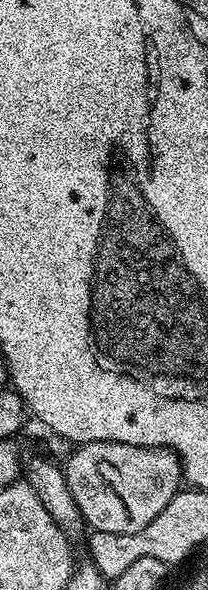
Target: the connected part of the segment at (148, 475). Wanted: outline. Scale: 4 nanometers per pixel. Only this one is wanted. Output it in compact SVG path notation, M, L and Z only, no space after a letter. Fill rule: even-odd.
M89 441L78 446L79 449L71 458L65 462L65 472L67 474L69 490L72 492L73 499L76 500L77 507L80 509L82 520L97 532L137 532L148 527L149 523L168 507L169 501L181 489L181 478L183 477L183 467L179 464L179 457L171 449L154 449L153 447L137 447L129 443L117 443L116 441Z

